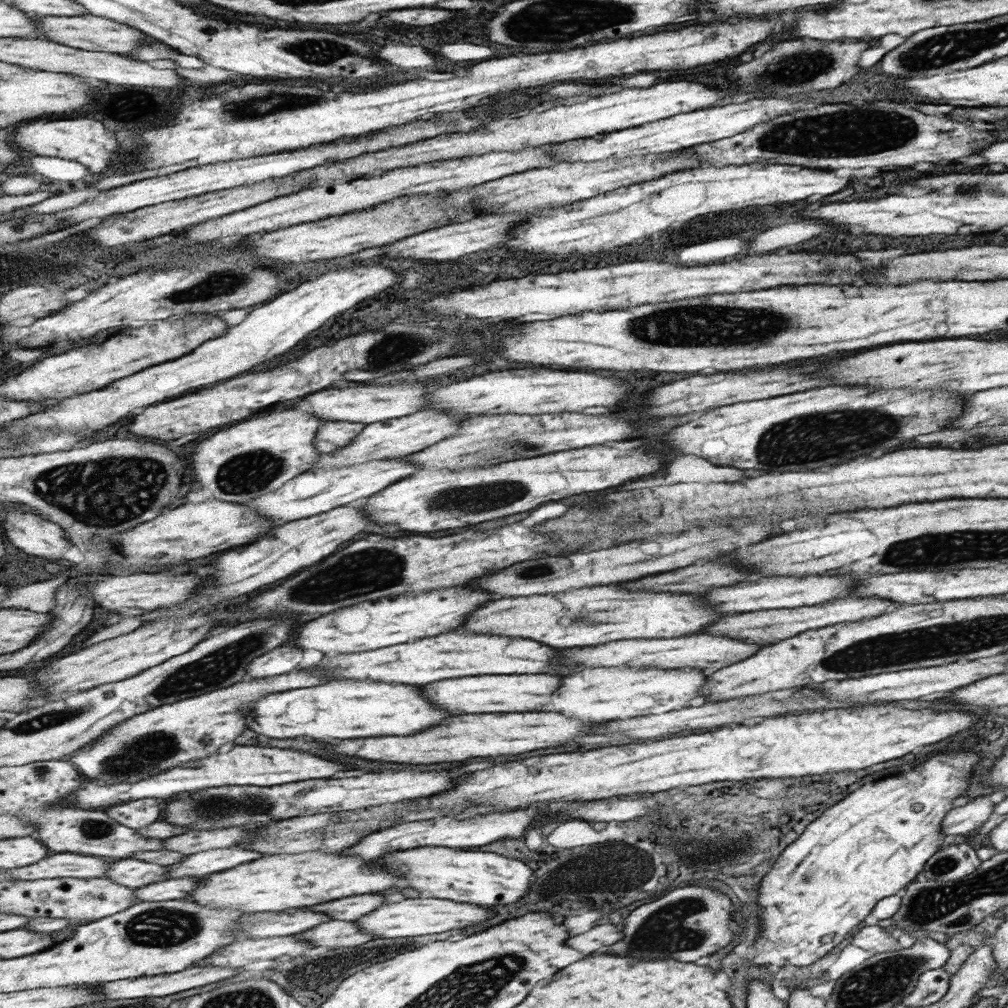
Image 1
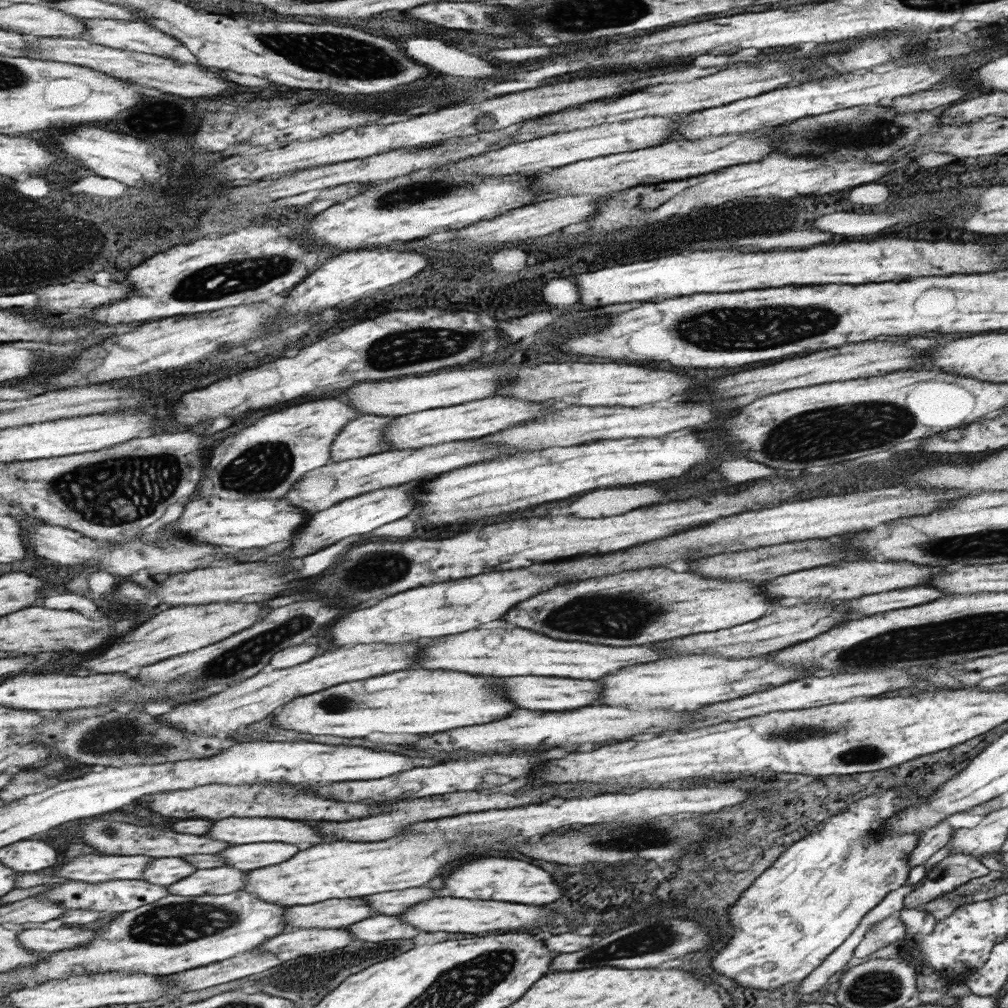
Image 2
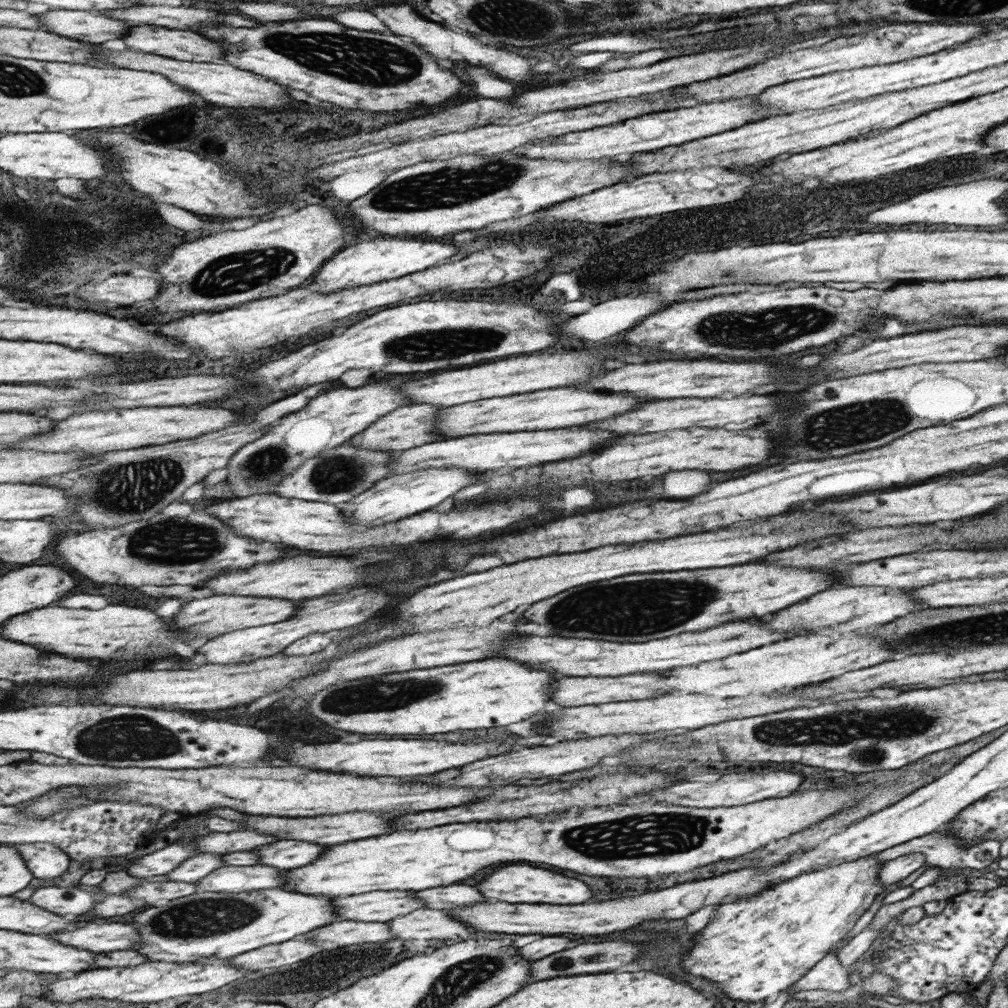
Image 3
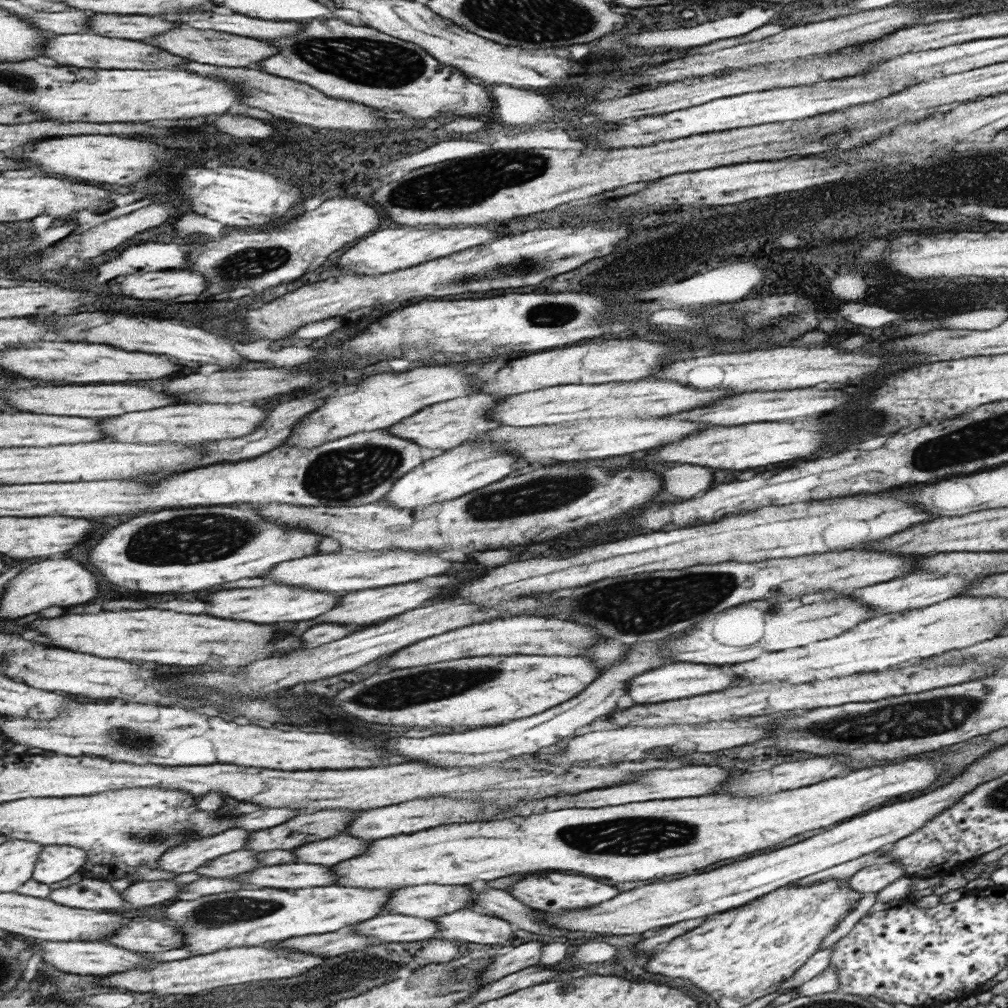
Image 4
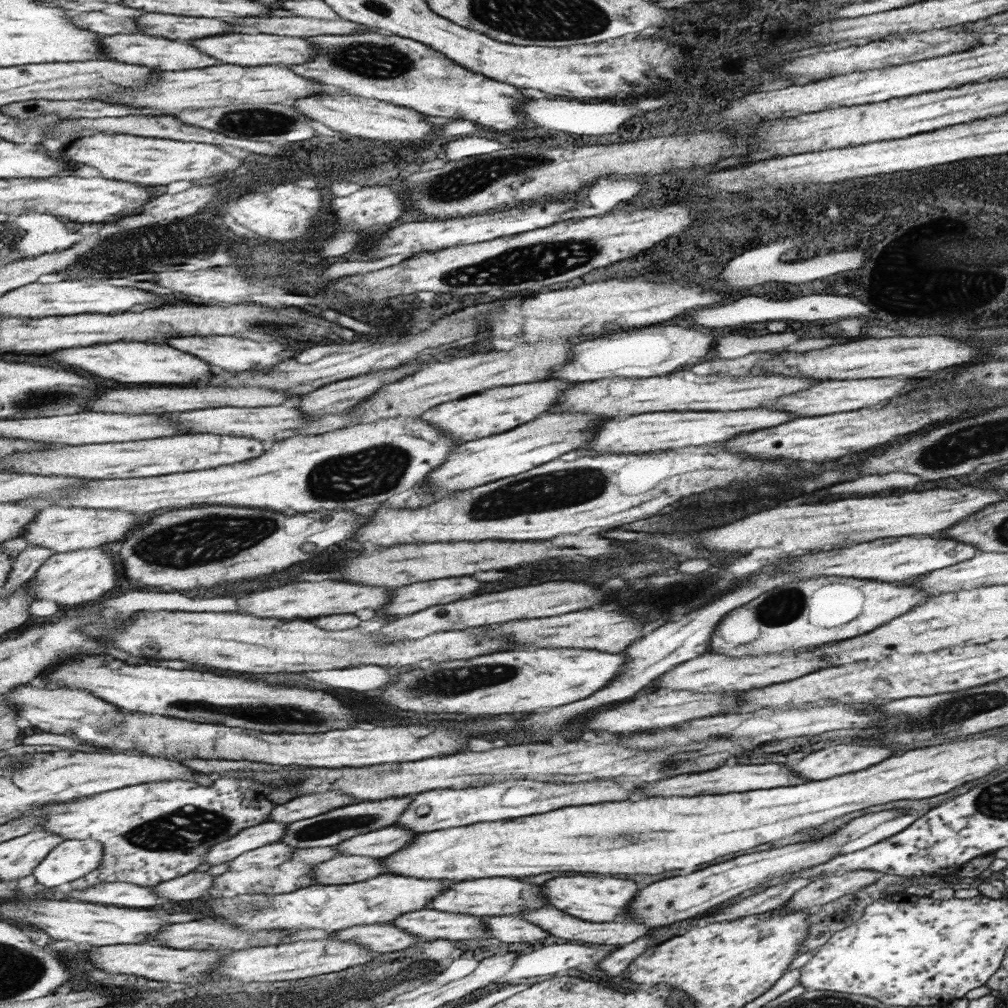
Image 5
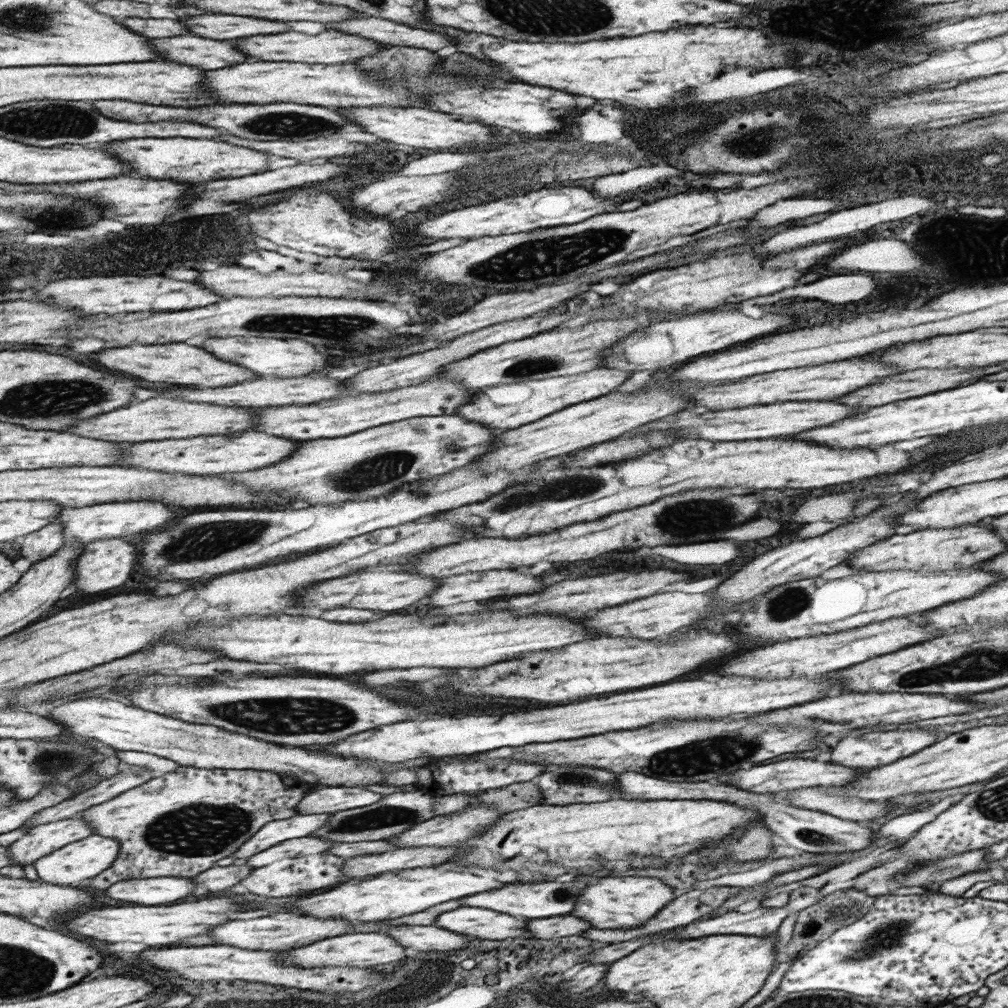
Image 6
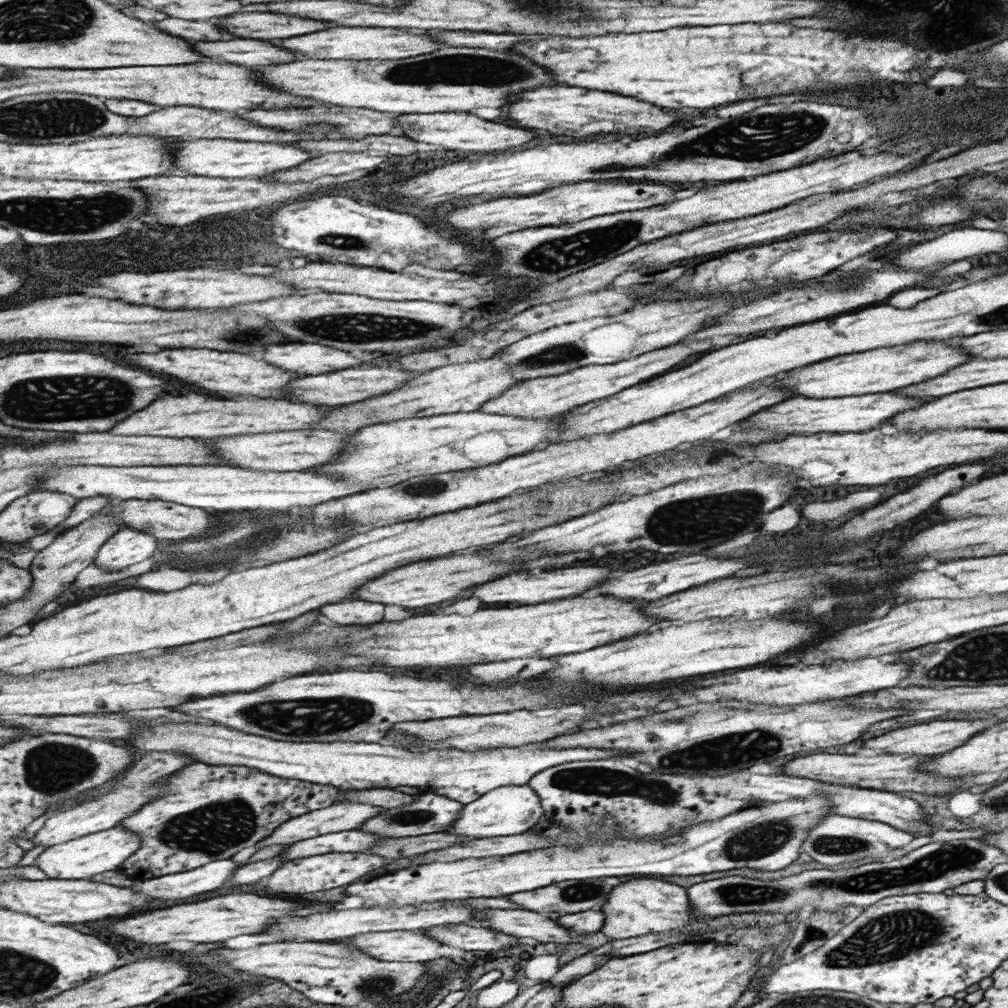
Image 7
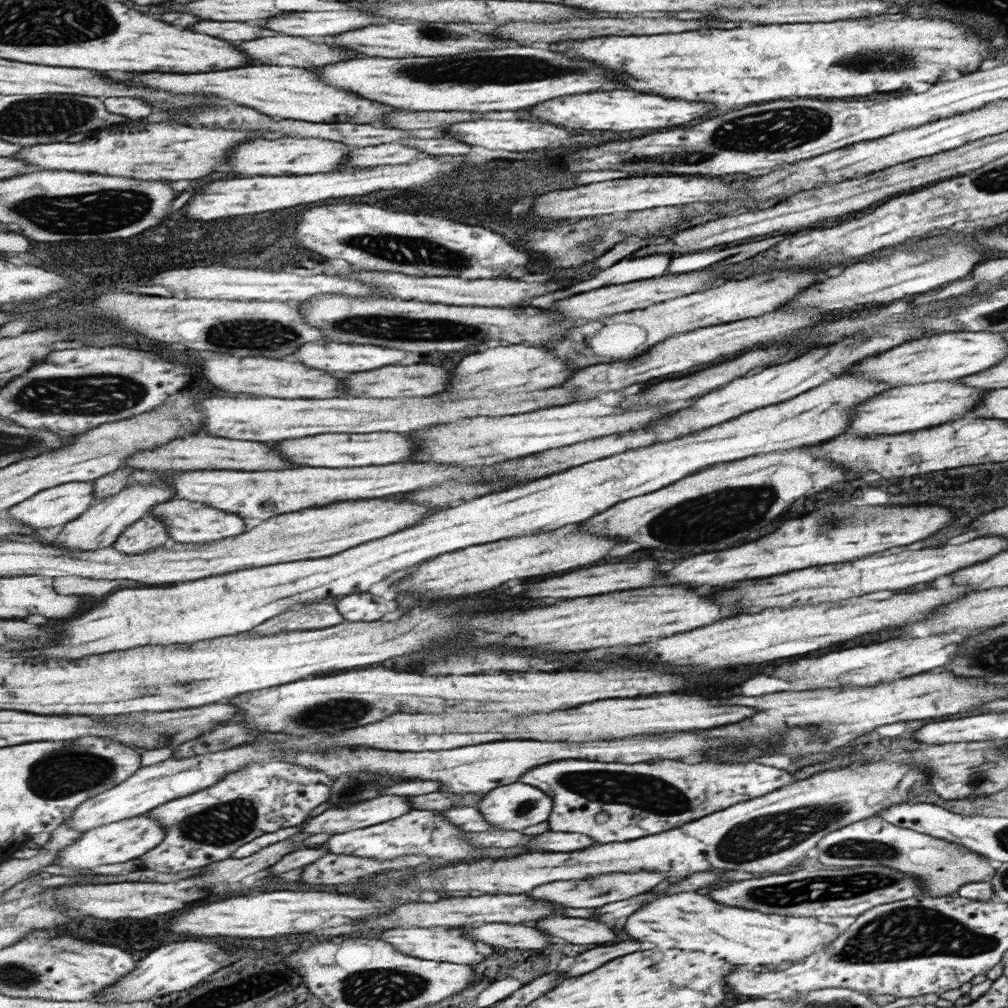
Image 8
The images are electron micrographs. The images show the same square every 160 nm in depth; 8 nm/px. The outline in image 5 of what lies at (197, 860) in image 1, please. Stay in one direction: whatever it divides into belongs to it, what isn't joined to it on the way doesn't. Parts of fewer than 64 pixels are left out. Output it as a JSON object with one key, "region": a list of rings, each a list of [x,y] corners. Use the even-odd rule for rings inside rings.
{"region":[[[382,828],[365,834],[358,834],[355,838],[343,841],[336,848],[347,856],[374,856],[384,858],[399,852],[399,849],[408,847],[409,842],[415,838],[415,832],[408,828]]]}

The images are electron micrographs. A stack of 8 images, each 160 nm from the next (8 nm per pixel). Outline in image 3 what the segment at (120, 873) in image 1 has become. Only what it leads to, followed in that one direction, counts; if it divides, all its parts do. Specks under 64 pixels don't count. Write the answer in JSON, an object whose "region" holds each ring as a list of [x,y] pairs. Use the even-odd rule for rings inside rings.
{"region":[[[199,853],[175,867],[171,874],[167,874],[168,881],[196,883],[209,874],[213,874],[218,868],[224,867],[221,854]]]}

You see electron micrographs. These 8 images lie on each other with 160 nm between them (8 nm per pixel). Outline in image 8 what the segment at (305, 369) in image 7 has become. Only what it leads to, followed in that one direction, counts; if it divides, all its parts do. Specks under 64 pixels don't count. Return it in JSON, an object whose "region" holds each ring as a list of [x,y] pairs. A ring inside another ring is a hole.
{"region":[[[309,342],[295,356],[305,366],[325,372],[365,372],[397,364],[403,358],[403,351],[373,344]]]}

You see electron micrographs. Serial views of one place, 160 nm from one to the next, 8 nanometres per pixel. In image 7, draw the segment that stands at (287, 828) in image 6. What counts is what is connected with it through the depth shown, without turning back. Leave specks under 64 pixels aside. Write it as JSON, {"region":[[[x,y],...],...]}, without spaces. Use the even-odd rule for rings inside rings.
{"region":[[[335,803],[329,808],[313,811],[303,816],[292,818],[284,822],[279,829],[263,841],[259,847],[273,846],[273,844],[288,844],[346,830],[357,829],[373,815],[383,809],[365,803]]]}

